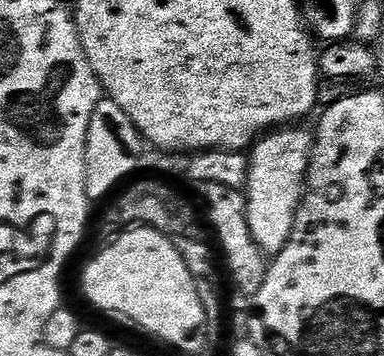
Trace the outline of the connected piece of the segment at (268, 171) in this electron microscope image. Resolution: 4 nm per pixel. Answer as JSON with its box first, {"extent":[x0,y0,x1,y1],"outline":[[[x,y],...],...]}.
{"extent":[245,128,313,256],"outline":[[[279,128],[264,133],[249,150],[249,172],[245,187],[249,232],[253,232],[253,240],[267,256],[279,254],[281,248],[285,248],[293,232],[295,213],[303,201],[313,138],[308,131],[306,134],[303,130],[295,129],[299,128]]]}

